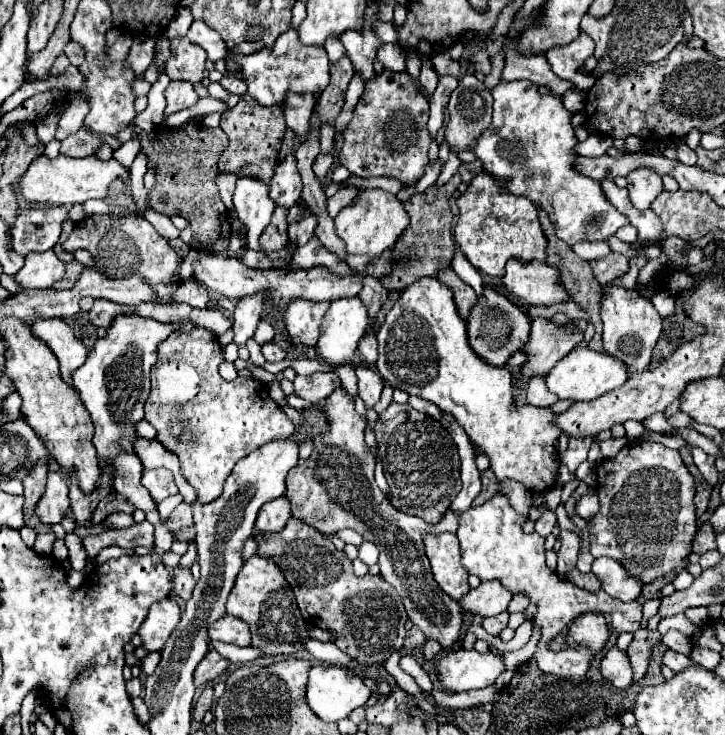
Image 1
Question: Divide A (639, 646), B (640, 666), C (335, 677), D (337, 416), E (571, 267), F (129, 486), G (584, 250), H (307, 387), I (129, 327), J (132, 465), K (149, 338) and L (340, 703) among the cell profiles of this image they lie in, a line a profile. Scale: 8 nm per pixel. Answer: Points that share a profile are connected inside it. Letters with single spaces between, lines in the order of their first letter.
A B
C L
D
E
F J
G
H
I K

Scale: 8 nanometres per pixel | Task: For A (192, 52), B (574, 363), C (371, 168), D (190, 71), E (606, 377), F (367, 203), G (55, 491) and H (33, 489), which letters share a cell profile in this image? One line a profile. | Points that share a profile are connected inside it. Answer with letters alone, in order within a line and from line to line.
A D
B E
C
F
G
H

